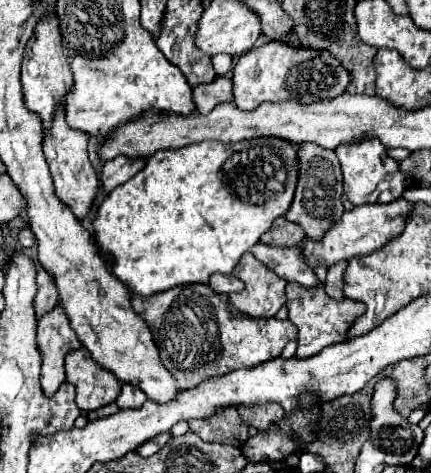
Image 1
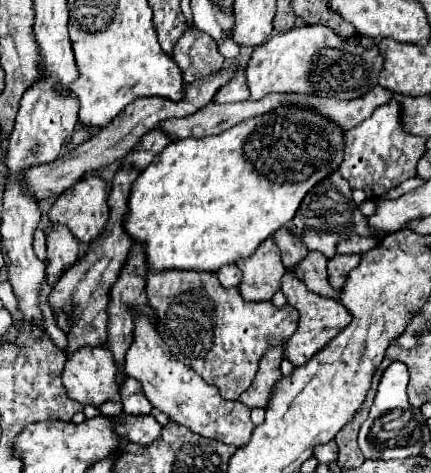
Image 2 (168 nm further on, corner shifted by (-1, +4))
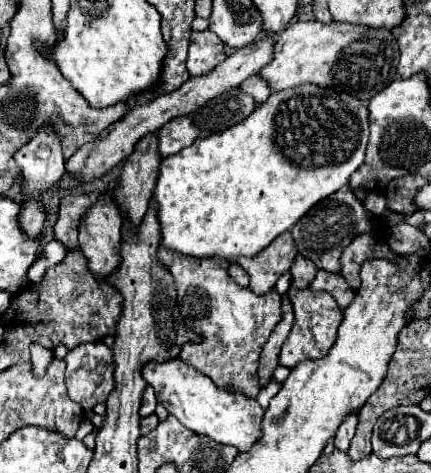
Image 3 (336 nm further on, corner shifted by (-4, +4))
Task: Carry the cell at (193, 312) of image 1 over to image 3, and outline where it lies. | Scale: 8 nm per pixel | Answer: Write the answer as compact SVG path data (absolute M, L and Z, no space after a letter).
M164 247L158 249L158 257L176 281L180 311L188 325L202 337L200 343L184 345L180 359L208 375L220 389L232 387L246 397L256 397L260 391L256 365L264 343L282 319L280 293L276 287L264 295L256 295L250 289L236 285L228 275L230 261L196 261L196 257L168 253Z

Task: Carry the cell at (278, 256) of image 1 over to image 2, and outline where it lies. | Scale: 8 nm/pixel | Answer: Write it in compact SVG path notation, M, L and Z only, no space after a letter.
M309 251L301 265L293 267L293 273L317 295L325 295L331 299L339 299L339 293L327 281L327 257L317 251Z

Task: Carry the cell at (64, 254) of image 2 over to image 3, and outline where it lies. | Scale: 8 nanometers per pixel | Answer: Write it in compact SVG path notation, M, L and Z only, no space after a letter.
M100 193L90 195L66 195L60 201L60 213L58 221L54 225L54 237L68 245L70 249L78 247L78 225L82 223L82 217L88 213L88 209L96 203Z

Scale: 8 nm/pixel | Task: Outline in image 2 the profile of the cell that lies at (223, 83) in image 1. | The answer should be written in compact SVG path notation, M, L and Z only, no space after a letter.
M237 71L233 79L227 85L223 85L213 97L213 101L217 103L231 103L231 101L245 101L245 99L249 99L249 89L243 71Z

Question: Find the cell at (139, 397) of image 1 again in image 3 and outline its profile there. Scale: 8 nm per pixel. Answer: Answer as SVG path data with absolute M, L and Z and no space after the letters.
M146 387L146 393L144 393L144 399L142 399L142 407L140 407L140 415L142 417L148 417L154 413L156 409L156 395L154 395L154 389L152 387Z

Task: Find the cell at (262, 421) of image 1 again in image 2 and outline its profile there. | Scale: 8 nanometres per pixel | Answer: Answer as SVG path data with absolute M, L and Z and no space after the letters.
M273 347L265 353L265 357L261 357L259 361L259 371L257 377L253 379L253 385L241 393L239 401L243 405L247 405L249 409L267 409L269 405L269 397L277 385L277 381L283 377L279 363L283 359L283 347Z

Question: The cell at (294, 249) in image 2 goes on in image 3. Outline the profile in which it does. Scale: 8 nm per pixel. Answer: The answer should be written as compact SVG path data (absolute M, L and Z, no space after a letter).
M296 255L290 271L292 271L292 277L294 277L292 285L294 285L296 289L308 289L308 285L312 283L312 279L314 279L316 273L318 273L316 265L314 265L310 259L302 257L302 255Z

